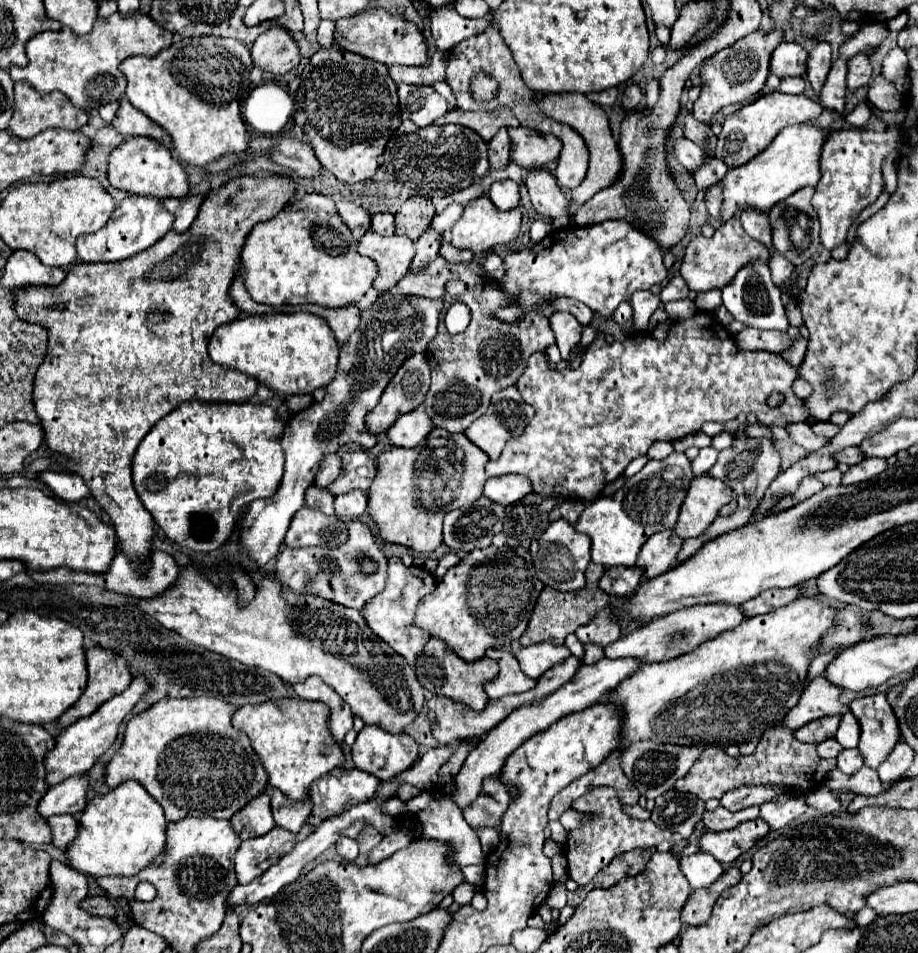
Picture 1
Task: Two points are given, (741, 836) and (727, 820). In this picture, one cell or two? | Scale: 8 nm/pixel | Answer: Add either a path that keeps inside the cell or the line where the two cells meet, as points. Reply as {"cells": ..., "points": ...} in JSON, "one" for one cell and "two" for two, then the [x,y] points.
{"cells":"two","points":[[710,831],[729,831],[730,829],[736,829],[737,826],[741,826],[741,824],[745,823],[746,821],[751,821],[759,818]]}

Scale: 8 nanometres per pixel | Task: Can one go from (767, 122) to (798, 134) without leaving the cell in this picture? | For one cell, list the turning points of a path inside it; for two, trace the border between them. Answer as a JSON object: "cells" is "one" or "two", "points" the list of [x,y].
{"cells":"two","points":[[729,170],[745,166],[756,155],[762,154],[762,151],[765,151],[770,146],[770,143],[773,143],[776,135],[784,127],[814,122]]}

